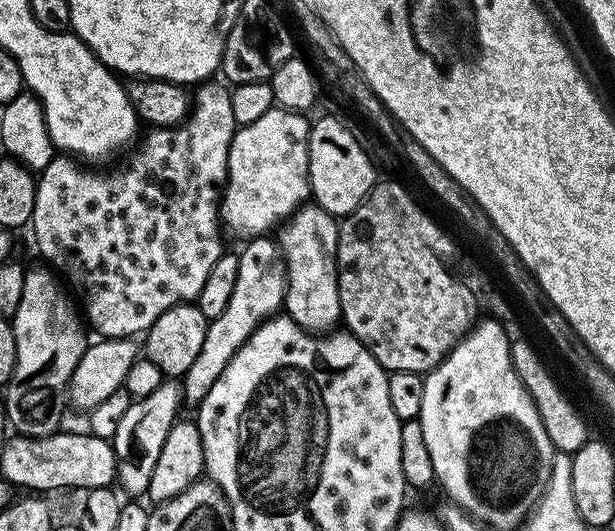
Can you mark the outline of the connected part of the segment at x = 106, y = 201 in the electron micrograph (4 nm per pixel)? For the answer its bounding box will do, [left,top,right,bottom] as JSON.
[30,84,238,339]

